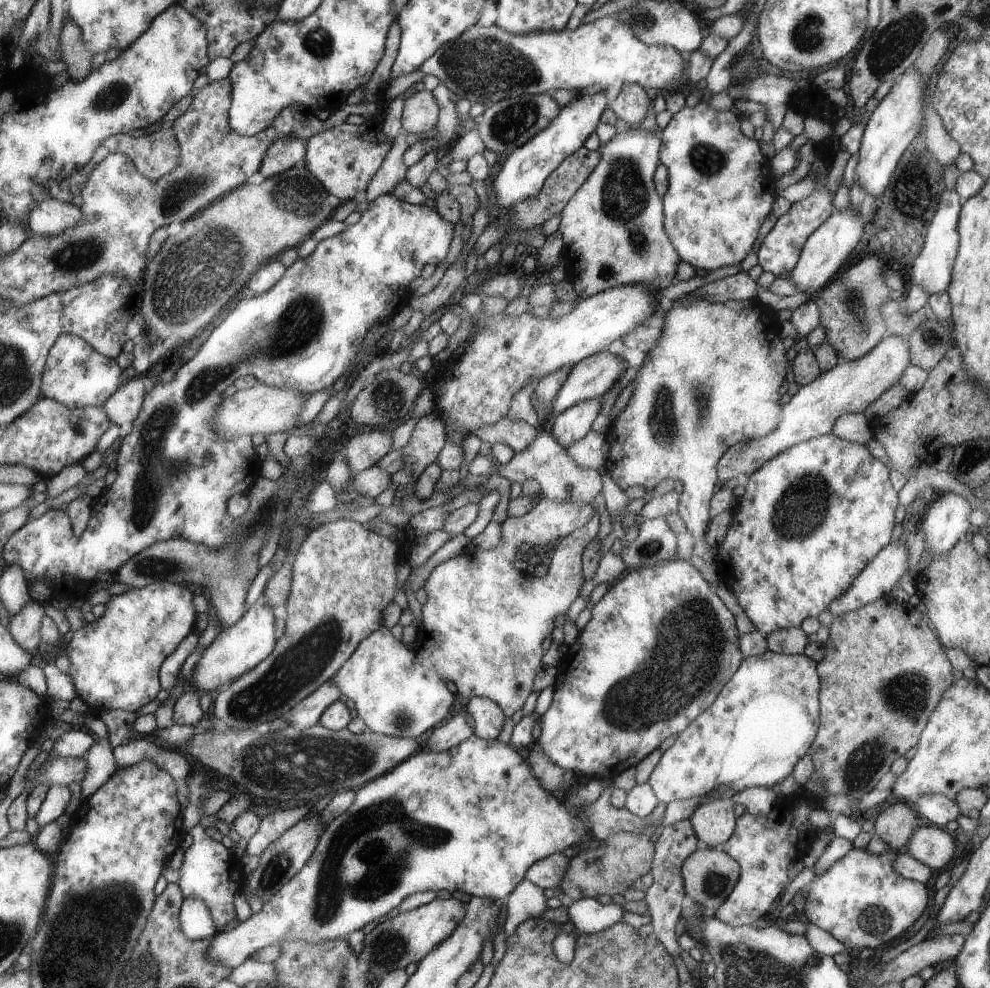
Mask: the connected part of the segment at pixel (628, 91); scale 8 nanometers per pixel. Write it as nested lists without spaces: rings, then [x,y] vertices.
[[[626,84],[613,96],[610,108],[617,118],[635,128],[646,118],[652,95],[640,84]]]

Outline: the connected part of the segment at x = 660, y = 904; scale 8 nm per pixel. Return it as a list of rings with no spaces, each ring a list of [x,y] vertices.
[[[689,820],[672,823],[662,827],[662,834],[658,836],[656,858],[654,868],[650,870],[653,883],[645,892],[647,914],[651,917],[652,935],[656,936],[664,944],[670,954],[680,956],[682,948],[676,938],[676,924],[681,918],[682,900],[684,900],[684,881],[681,875],[681,866],[684,860],[701,847],[701,843],[694,832]]]

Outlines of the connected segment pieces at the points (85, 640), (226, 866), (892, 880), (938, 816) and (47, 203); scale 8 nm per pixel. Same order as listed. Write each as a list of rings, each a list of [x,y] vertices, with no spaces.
[[[158,581],[140,589],[127,590],[123,594],[114,595],[106,604],[104,614],[93,622],[72,632],[65,654],[72,665],[68,676],[76,688],[77,703],[91,707],[99,714],[108,710],[126,710],[136,712],[144,704],[152,702],[161,690],[158,670],[162,662],[178,648],[178,644],[194,632],[196,612],[192,606],[192,592],[184,588],[184,584]]]
[[[200,824],[192,828],[189,834],[193,836],[193,842],[184,851],[180,880],[177,885],[181,887],[186,897],[200,898],[202,902],[206,902],[215,928],[222,931],[237,918],[236,910],[234,910],[234,896],[243,893],[247,877],[242,874],[241,861],[233,858],[233,851],[224,847],[221,842],[208,837]]]
[[[853,847],[808,885],[810,892],[803,910],[806,918],[850,950],[878,948],[900,938],[928,908],[930,890],[925,884],[898,874],[894,860],[896,854],[889,850],[876,854]]]
[[[927,794],[920,796],[915,810],[926,820],[936,826],[946,826],[950,820],[956,820],[962,814],[955,799],[950,800],[942,794]]]
[[[52,197],[30,206],[28,228],[32,235],[56,236],[82,222],[82,210],[77,203],[65,203]]]

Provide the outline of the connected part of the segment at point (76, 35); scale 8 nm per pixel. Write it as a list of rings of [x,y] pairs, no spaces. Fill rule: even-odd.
[[[65,13],[60,30],[60,50],[62,50],[62,60],[68,66],[66,71],[70,74],[70,80],[84,80],[93,70],[93,57],[86,50],[86,40],[82,38],[82,28]]]

